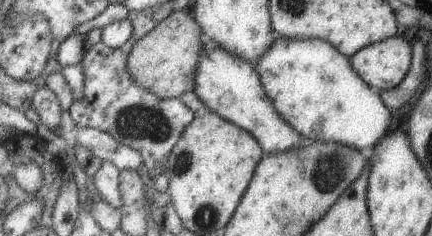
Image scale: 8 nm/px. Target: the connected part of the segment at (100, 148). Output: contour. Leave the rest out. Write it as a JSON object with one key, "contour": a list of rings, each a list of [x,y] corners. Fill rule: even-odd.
{"contour":[[[91,127],[75,129],[76,142],[86,146],[95,157],[112,162],[120,169],[131,169],[135,172],[143,164],[142,154],[138,150],[117,142],[108,132]]]}

